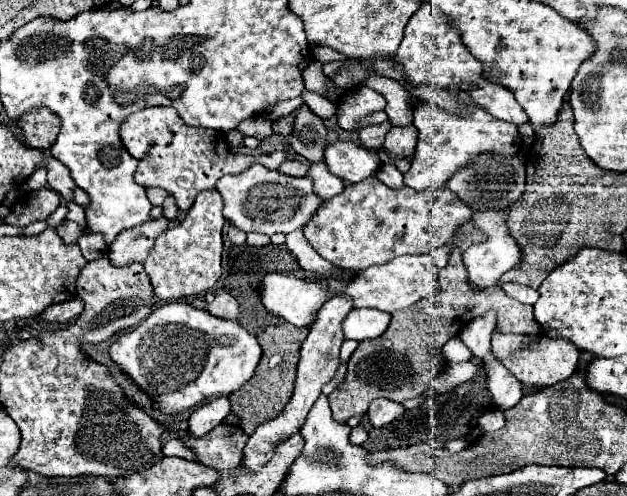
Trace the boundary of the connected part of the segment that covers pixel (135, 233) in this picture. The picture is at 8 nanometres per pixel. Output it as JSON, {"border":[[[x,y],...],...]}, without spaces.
{"border":[[[159,217],[159,219],[147,221],[147,223],[139,225],[139,227],[125,229],[121,235],[117,235],[113,245],[109,247],[111,263],[117,265],[117,267],[127,265],[131,261],[143,263],[145,257],[149,255],[149,249],[153,247],[155,237],[161,231],[165,231],[167,227],[169,227],[169,219],[167,217]]]}

